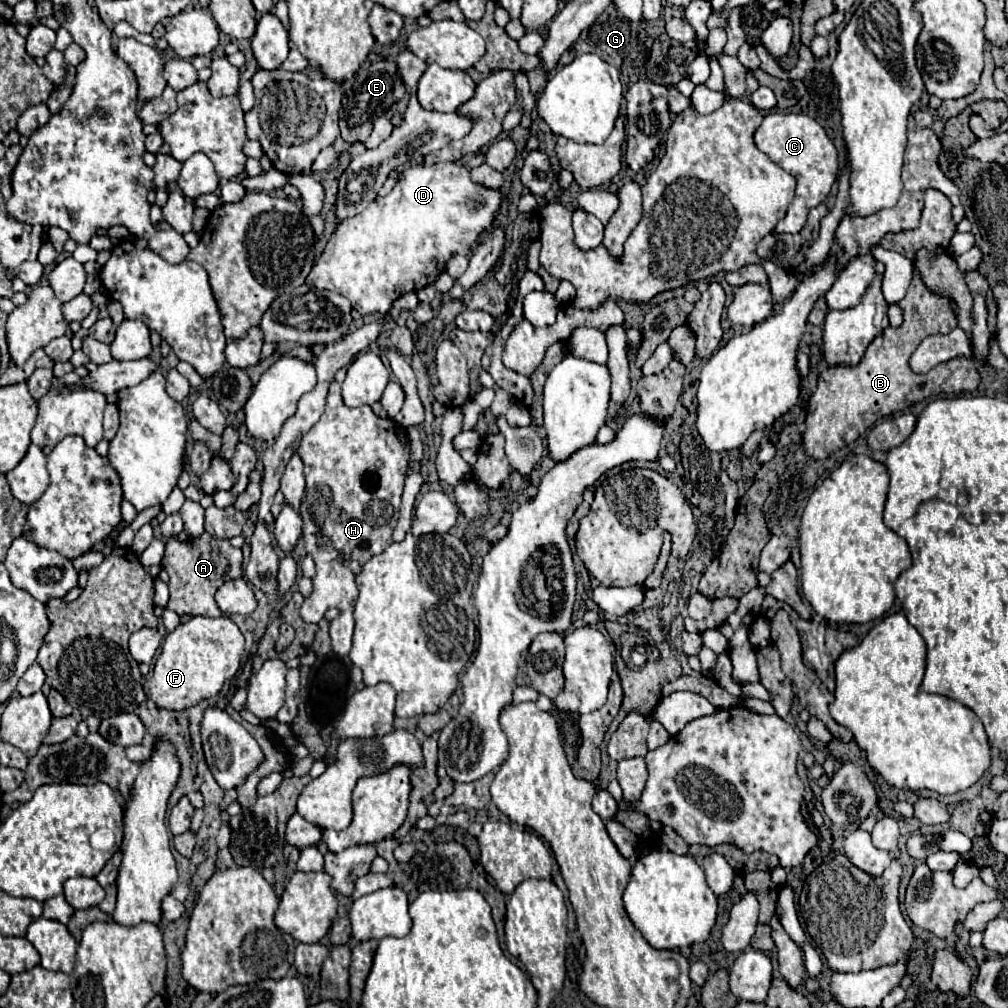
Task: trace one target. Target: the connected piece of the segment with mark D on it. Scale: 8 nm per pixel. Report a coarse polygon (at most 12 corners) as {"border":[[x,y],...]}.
{"border":[[408,164],[306,284],[386,314],[492,226],[502,192]]}

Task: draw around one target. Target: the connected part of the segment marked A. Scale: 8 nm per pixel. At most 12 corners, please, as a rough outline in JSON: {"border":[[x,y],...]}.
{"border":[[210,534],[166,542],[166,608],[220,616],[214,594],[242,576],[242,550]]}

